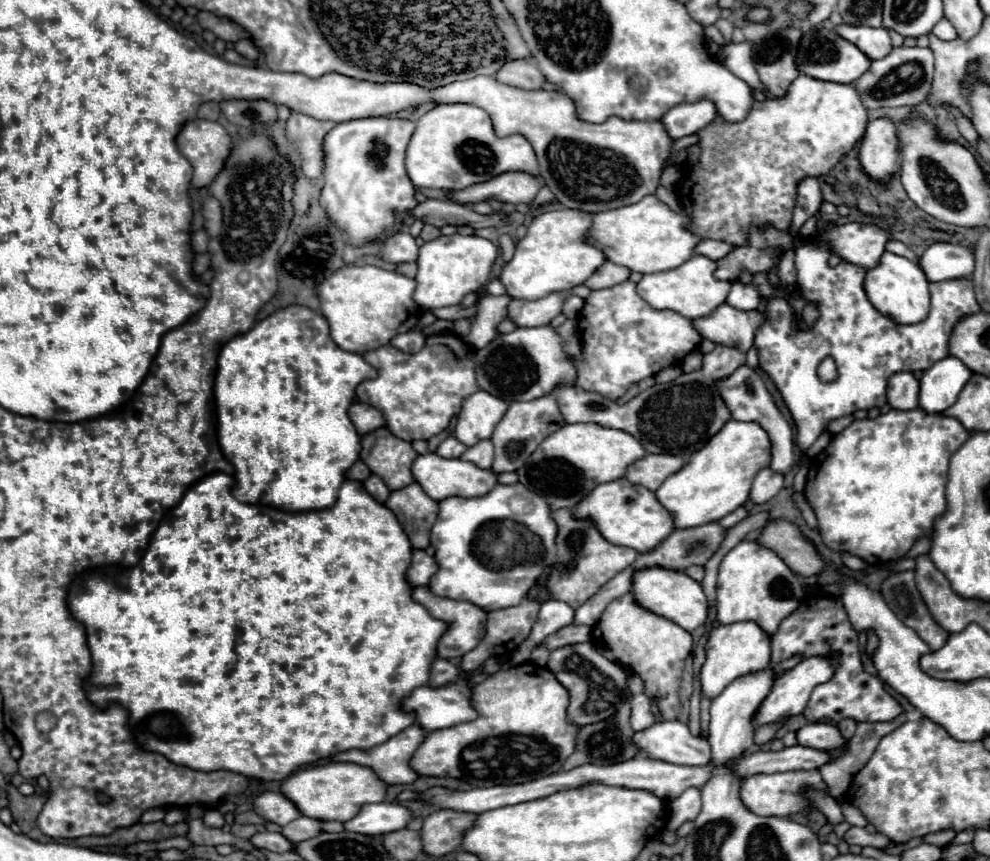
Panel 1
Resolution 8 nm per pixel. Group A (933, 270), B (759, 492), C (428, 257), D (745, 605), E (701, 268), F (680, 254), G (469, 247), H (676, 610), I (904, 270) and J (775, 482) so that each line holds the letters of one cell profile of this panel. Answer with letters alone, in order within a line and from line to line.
A
B J
C G
D
E
F
H
I

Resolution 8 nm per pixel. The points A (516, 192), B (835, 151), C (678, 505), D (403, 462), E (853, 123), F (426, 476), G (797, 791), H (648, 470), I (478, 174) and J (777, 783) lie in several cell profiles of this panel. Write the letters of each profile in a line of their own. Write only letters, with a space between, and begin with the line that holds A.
A
B E
C
D
F
G J
H
I

